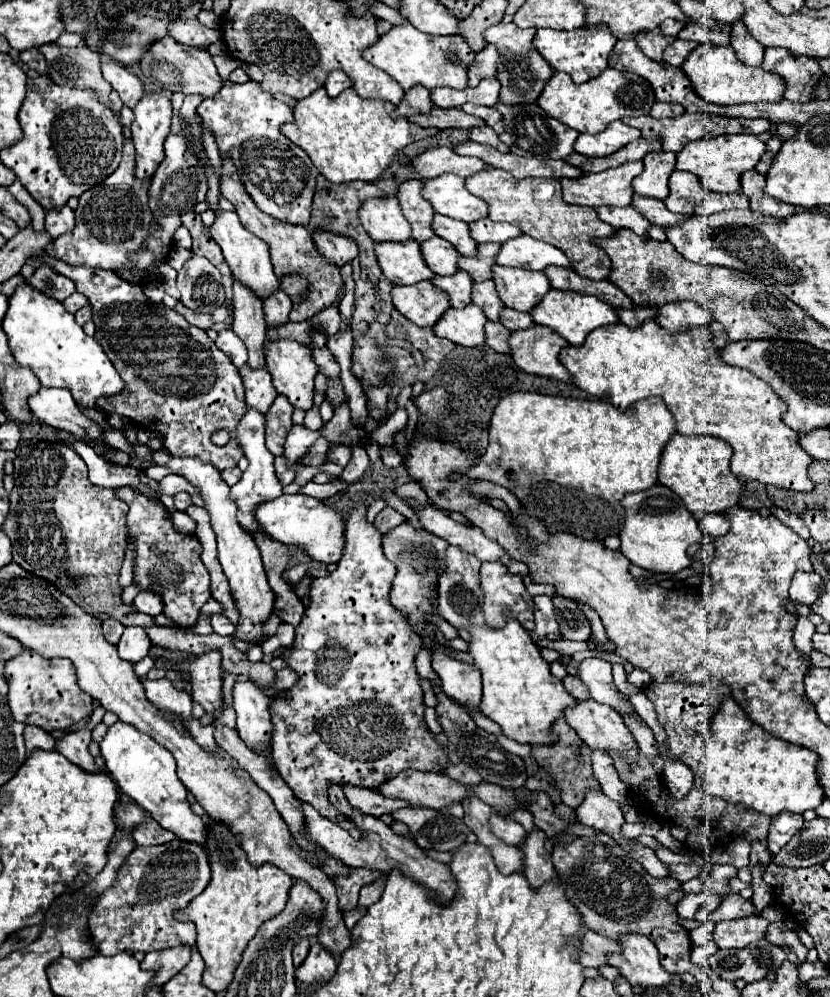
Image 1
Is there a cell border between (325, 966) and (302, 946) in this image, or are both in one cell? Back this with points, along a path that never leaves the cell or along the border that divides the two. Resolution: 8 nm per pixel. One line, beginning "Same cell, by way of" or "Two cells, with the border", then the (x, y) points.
Two cells, with the border (296, 968), (302, 966), (303, 961), (305, 961), (305, 959), (307, 958), (310, 946), (312, 945), (312, 941)

